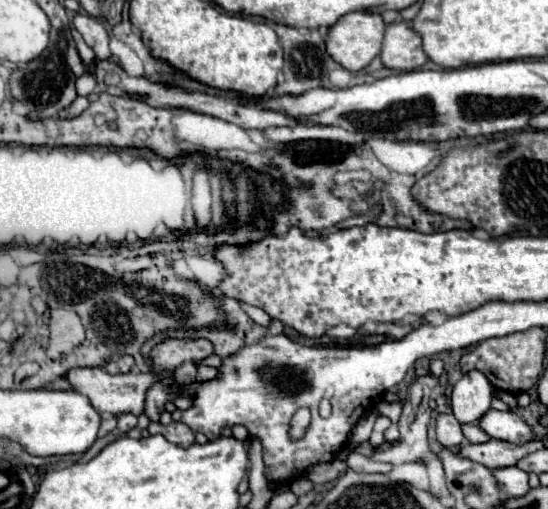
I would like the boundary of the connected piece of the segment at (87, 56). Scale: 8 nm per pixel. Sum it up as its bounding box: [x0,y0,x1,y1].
[72,29,96,67]

